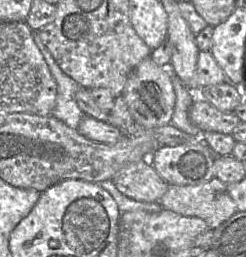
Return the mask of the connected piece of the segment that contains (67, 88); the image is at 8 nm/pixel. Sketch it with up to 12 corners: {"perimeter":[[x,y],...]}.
{"perimeter":[[32,36],[57,84],[51,115],[77,130],[84,114],[76,102],[82,87],[61,70]]}

